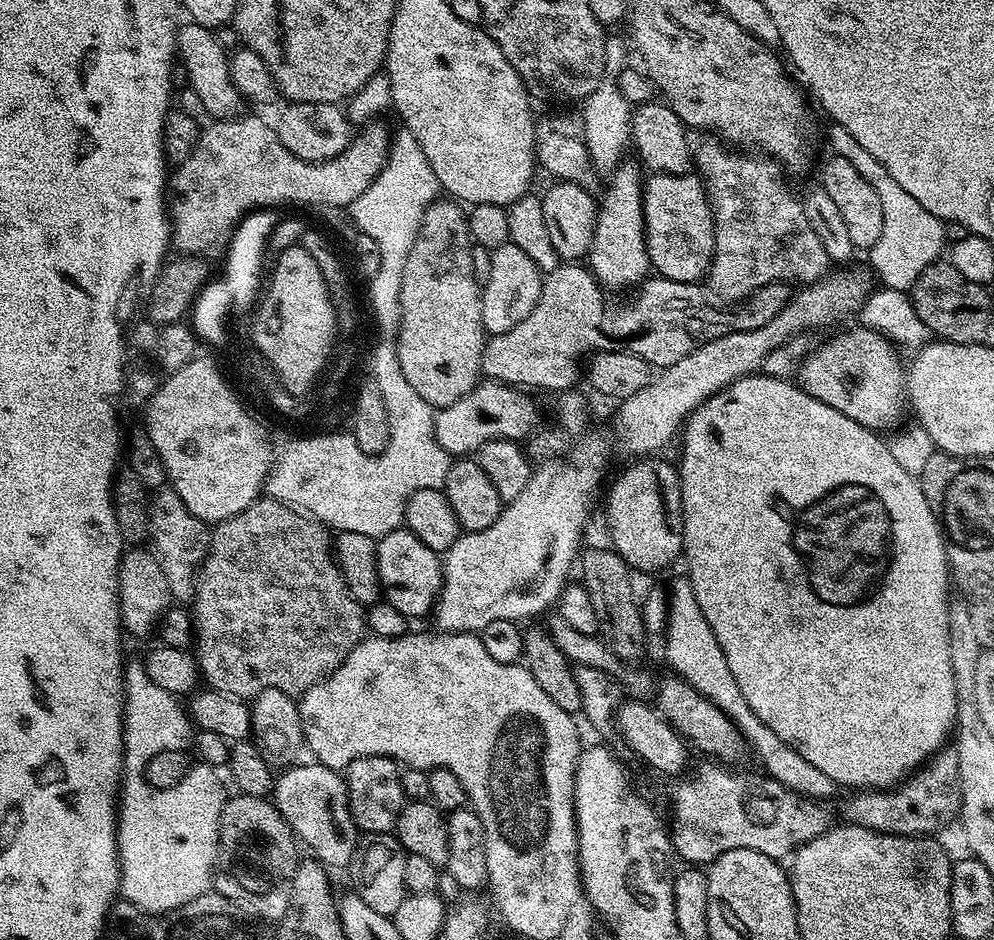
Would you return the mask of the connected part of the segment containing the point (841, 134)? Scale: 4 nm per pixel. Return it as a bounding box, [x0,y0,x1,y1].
[828,124,945,292]

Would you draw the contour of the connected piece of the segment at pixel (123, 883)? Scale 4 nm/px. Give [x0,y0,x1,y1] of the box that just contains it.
[116,659,226,914]

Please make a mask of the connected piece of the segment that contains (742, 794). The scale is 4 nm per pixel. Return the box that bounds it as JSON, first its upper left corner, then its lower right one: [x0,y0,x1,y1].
[670,762,834,866]

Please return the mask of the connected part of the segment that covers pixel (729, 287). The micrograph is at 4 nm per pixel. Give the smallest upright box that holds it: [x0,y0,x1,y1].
[694,138,830,302]

